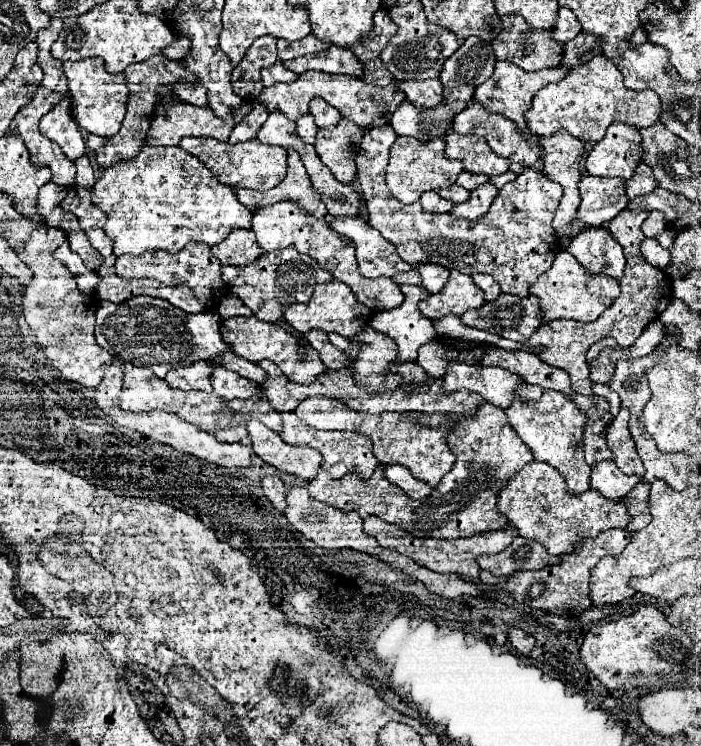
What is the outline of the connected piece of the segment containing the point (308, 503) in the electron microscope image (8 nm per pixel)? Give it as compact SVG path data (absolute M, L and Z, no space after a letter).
M295 486L289 490L287 494L287 510L285 510L285 516L287 520L309 540L313 540L317 546L321 548L355 548L359 552L367 552L371 556L377 556L381 560L387 560L391 562L393 566L399 564L399 556L401 556L401 564L403 564L403 554L395 552L395 550L389 550L389 548L383 548L373 536L367 536L361 528L361 516L353 510L353 512L345 512L345 510L337 510L333 506L327 506L327 504L319 504L315 500L309 498L307 494L307 488L301 488L301 486Z

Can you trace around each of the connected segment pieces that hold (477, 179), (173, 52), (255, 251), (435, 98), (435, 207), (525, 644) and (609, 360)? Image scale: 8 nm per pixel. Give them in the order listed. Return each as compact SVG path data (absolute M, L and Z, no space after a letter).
M461 172L459 174L459 178L457 178L457 184L459 186L463 186L465 190L475 190L477 186L481 186L481 184L485 184L489 180L489 176L485 176L485 174L473 174L473 172Z
M177 36L177 38L175 38L175 42L173 42L169 48L165 48L163 56L171 58L171 60L181 60L181 56L187 52L187 48L189 48L189 42L187 42L185 38Z
M231 230L231 234L219 242L217 246L211 246L211 254L221 262L221 264L233 264L233 266L247 266L251 264L257 256L263 254L259 248L253 230Z
M439 78L423 80L423 82L407 80L407 82L401 82L401 86L397 88L407 96L409 102L425 106L425 108L435 108L443 100L443 84Z
M423 192L421 196L421 206L425 212L435 212L435 214L443 214L449 212L449 208L453 208L453 204L441 196L437 196L435 192Z
M511 628L507 634L511 646L519 652L519 654L529 654L533 650L533 636L525 634L521 628Z
M611 348L601 352L601 356L591 366L591 382L607 384L613 376L615 362L621 360L621 358L629 358L629 352L627 350L611 350Z

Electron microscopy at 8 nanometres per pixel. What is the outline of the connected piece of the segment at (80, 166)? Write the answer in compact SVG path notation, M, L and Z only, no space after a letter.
M81 156L77 162L77 178L75 178L75 184L81 186L81 188L93 188L95 184L95 174L93 174L93 166L89 164L89 158L87 156Z

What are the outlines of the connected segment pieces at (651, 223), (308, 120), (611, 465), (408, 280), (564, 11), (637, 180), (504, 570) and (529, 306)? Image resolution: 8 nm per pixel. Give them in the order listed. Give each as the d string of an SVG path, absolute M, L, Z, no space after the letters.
M653 210L653 212L649 214L649 218L643 222L641 230L643 230L643 234L645 234L647 238L657 238L657 236L665 230L665 216L663 216L663 212Z
M307 114L301 120L297 120L297 134L305 144L315 144L315 134L317 134L317 126L313 122L313 116Z
M603 460L597 462L591 470L591 482L589 488L601 492L601 496L605 498L623 498L635 484L637 484L637 476L627 476L623 474L617 464L613 460Z
M415 264L409 272L399 272L393 276L393 282L401 284L421 284L421 274L419 274L419 264Z
M559 8L559 18L557 18L553 32L551 32L553 40L565 44L565 42L573 40L579 32L581 32L581 24L577 22L575 14L569 8Z
M639 164L633 172L633 176L629 180L625 180L625 192L627 192L629 200L633 200L635 196L641 196L645 192L651 192L655 186L657 186L657 182L647 164Z
M515 536L511 546L497 554L477 556L477 564L495 576L509 576L517 570L539 570L547 564L557 564L557 560L559 556L549 554L541 542L525 540L523 536Z
M501 294L497 300L485 302L479 310L465 312L461 322L515 342L525 342L541 324L541 318L543 312L537 296L521 298L515 294Z

